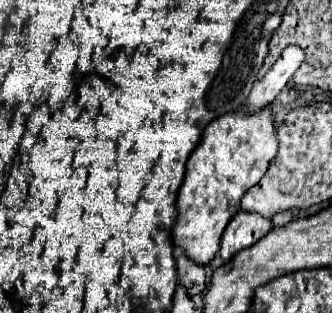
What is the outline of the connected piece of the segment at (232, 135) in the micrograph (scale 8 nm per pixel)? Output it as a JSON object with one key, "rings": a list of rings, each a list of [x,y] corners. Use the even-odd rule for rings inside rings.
{"rings":[[[240,106],[208,124],[186,162],[186,180],[178,190],[178,220],[172,226],[174,246],[184,250],[194,262],[208,264],[218,252],[226,224],[240,210],[242,196],[260,182],[276,152],[278,138],[270,106],[256,114],[246,114],[244,106]]]}

